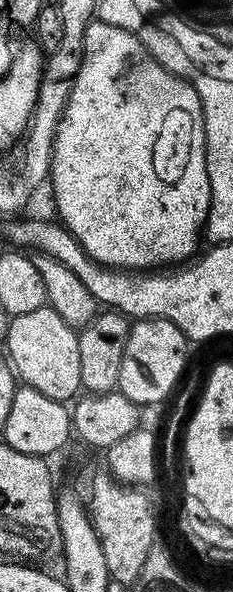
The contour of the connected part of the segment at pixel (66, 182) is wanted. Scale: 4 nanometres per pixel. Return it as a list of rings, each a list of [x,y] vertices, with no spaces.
[[[93,21],[85,29],[83,60],[70,85],[68,101],[56,127],[49,176],[51,195],[55,198],[57,213],[55,215],[59,223],[66,227],[69,234],[80,243],[89,258],[102,266],[119,268],[123,271],[149,271],[186,263],[200,250],[199,235],[201,239],[207,225],[207,214],[211,208],[211,186],[207,172],[207,134],[203,124],[203,106],[193,83],[185,82],[182,75],[175,75],[159,64],[147,52],[147,46],[136,32],[124,31],[121,27],[114,27],[112,23]]]

